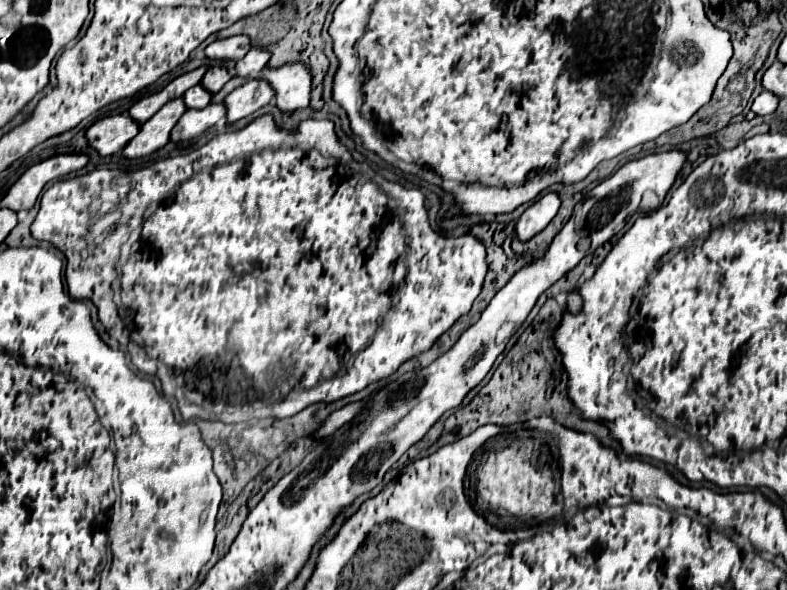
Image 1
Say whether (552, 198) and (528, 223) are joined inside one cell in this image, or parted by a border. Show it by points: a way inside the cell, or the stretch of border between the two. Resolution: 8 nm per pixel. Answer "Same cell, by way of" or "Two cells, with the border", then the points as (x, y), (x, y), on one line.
Same cell, by way of (543, 214)

